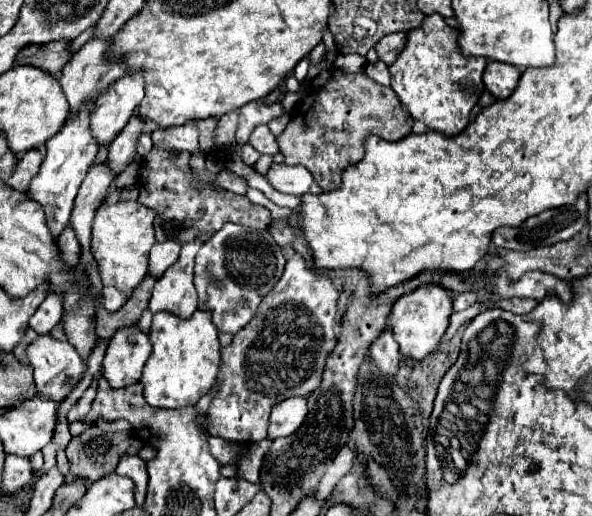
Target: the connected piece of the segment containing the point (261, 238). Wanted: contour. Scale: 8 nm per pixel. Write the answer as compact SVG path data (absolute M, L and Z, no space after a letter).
M225 223L197 253L195 257L195 287L199 293L199 311L209 311L213 315L213 323L217 331L235 335L239 329L243 329L251 317L255 315L261 299L275 287L275 283L281 279L285 267L285 255L281 247L277 247L275 239L269 231L261 229L249 229L235 223Z

